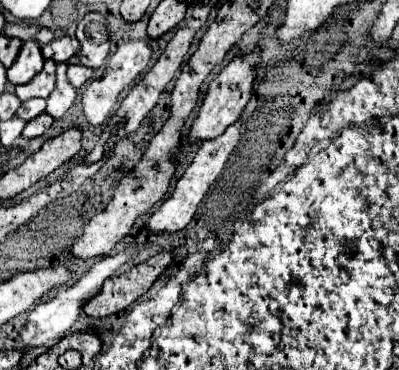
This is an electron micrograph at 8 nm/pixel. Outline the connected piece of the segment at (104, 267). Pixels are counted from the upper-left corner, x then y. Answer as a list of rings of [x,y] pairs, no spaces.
[[[127,244],[125,250],[123,250],[123,254],[107,256],[107,258],[95,262],[95,264],[91,266],[91,270],[89,270],[81,280],[77,280],[71,288],[61,290],[53,300],[47,300],[47,302],[41,302],[39,306],[35,306],[35,308],[29,312],[27,322],[25,322],[25,326],[21,328],[21,332],[19,332],[19,340],[21,340],[21,344],[23,344],[21,350],[37,348],[37,346],[49,346],[49,344],[53,344],[53,340],[59,340],[61,336],[65,336],[65,334],[71,330],[71,326],[75,324],[75,320],[81,316],[81,306],[83,306],[87,300],[91,300],[91,298],[95,296],[95,292],[101,290],[103,282],[105,282],[109,276],[113,276],[117,270],[121,270],[123,264],[129,262],[129,254],[131,254],[133,250],[135,250],[135,244]]]

